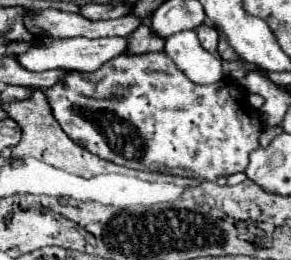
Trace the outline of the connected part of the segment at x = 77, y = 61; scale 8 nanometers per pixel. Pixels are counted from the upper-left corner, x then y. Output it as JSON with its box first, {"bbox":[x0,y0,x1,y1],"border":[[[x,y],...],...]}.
{"bbox":[16,36,130,72],"border":[[[126,36],[118,38],[66,38],[66,40],[56,40],[56,38],[46,38],[44,48],[34,46],[26,54],[16,56],[16,60],[32,72],[42,72],[42,70],[52,70],[52,68],[62,68],[62,70],[78,70],[78,72],[94,72],[102,68],[106,62],[114,60],[116,56],[124,54],[130,46],[130,40]]]}

